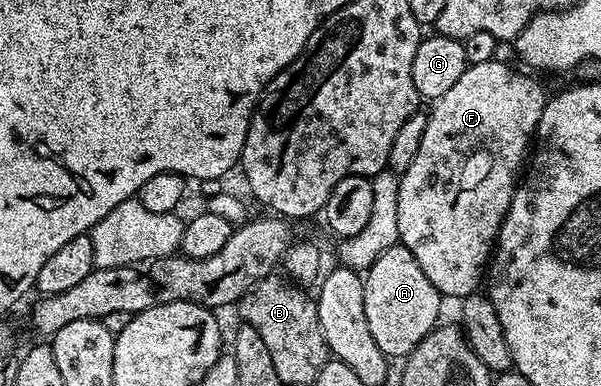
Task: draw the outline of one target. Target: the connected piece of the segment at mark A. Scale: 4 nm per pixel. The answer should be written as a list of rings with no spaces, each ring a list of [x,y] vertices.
[[[398,242],[383,250],[379,258],[364,273],[363,310],[367,310],[367,327],[371,330],[379,350],[390,358],[404,358],[415,346],[438,327],[441,316],[441,291],[431,286],[431,278],[423,274],[423,266],[415,262],[415,254]]]

